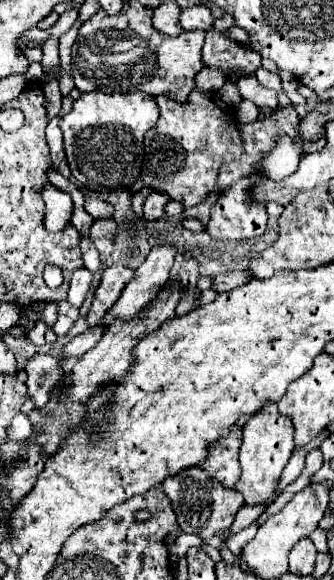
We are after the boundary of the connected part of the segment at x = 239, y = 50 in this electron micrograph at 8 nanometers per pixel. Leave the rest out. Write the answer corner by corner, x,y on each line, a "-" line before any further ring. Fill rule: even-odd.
206,31
206,43
202,47
202,63
208,67
222,69
226,75
230,71
240,71
244,77
256,73
260,69
262,57
248,49
246,45
238,45
226,39
220,31

